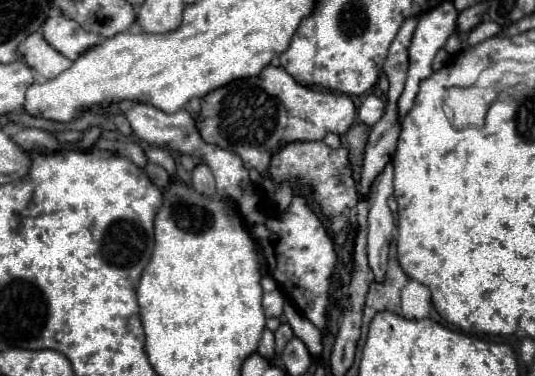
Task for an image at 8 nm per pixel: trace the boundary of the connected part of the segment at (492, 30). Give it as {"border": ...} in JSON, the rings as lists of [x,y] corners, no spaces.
{"border":[[[492,21],[480,23],[468,35],[466,45],[474,46],[489,37],[497,35],[502,28],[503,26]]]}

